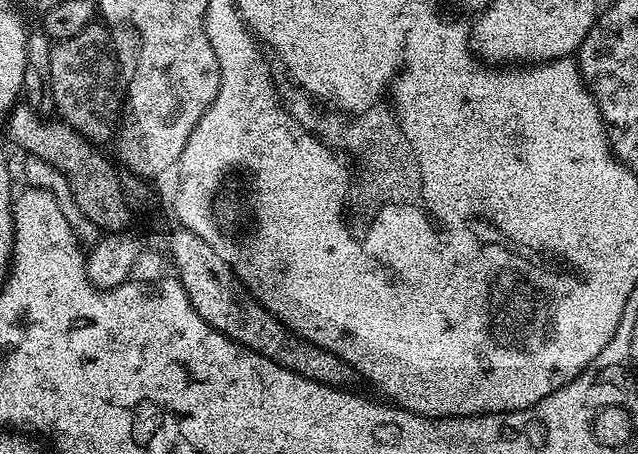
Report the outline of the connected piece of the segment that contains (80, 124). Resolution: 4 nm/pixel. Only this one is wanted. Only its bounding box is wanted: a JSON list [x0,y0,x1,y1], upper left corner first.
[52,21,138,145]

